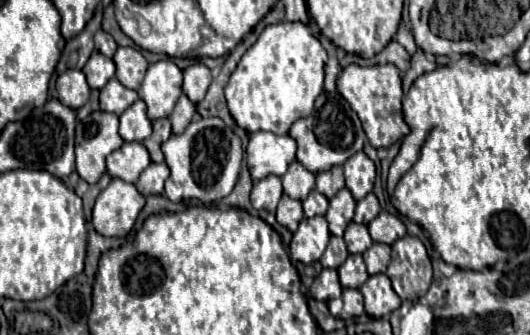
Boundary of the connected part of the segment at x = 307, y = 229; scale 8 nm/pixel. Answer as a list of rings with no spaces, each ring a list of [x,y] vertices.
[[[324,216],[304,218],[290,242],[290,256],[294,262],[312,264],[320,260],[330,240],[328,222]]]

